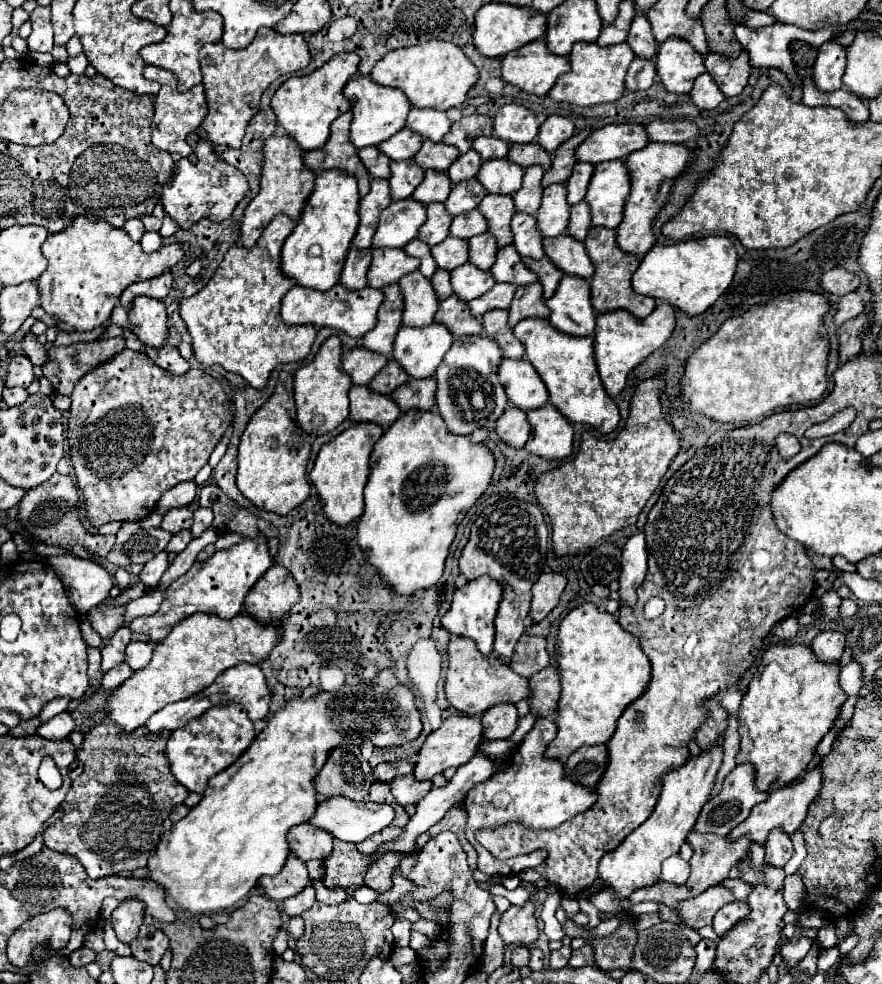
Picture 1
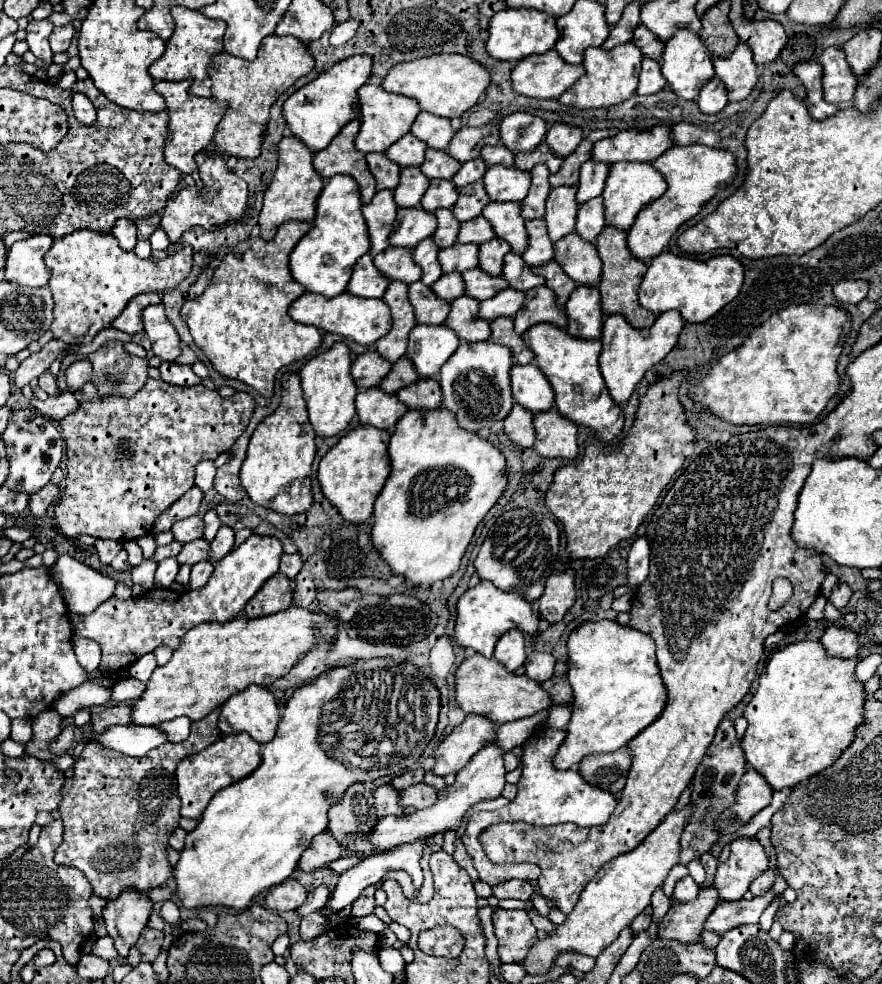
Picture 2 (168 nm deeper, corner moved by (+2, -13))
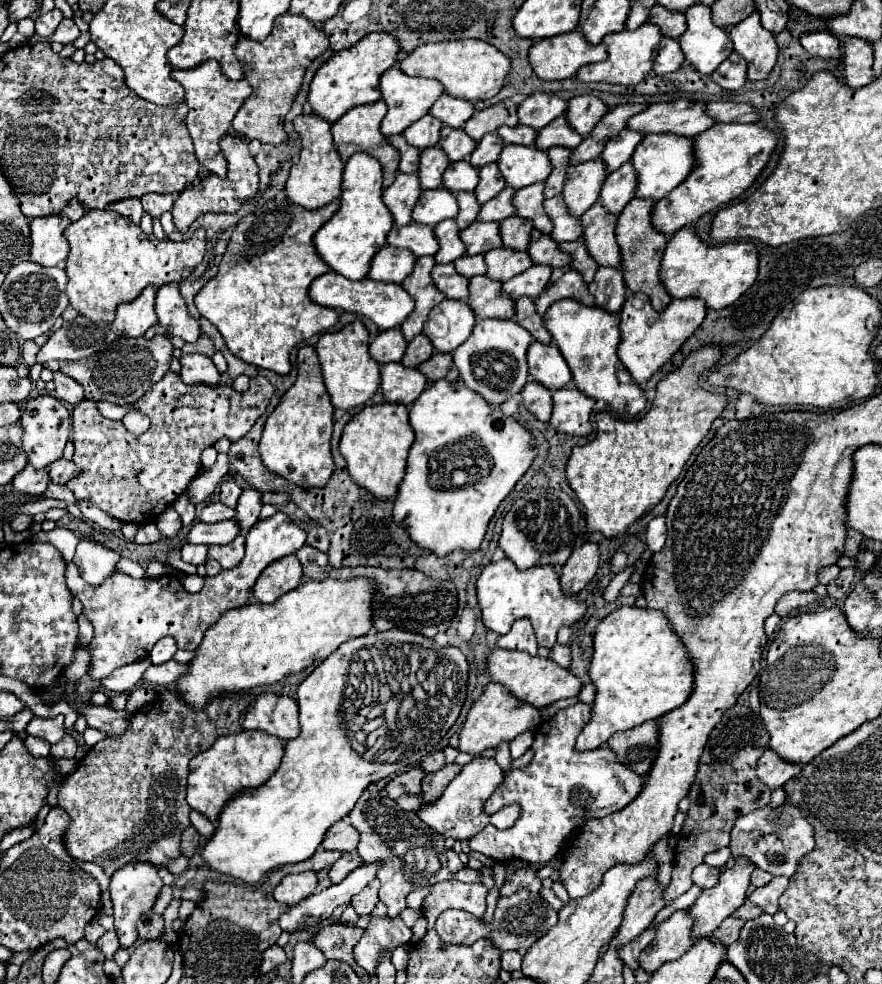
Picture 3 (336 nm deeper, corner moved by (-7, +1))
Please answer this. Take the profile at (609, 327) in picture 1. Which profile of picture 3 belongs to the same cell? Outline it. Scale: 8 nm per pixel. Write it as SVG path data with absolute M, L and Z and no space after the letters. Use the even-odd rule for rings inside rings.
M629 292L627 302L623 304L621 316L621 344L619 344L619 358L631 372L637 384L647 382L663 364L667 364L673 354L685 344L685 340L701 326L707 314L705 302L699 298L685 298L673 300L661 314L653 310L649 298L641 292Z

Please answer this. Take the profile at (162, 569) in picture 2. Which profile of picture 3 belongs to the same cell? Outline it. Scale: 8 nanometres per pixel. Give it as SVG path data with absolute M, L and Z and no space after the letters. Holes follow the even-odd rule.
M185 544L181 550L181 560L187 564L193 564L193 566L205 564L207 550L209 550L209 546L205 546L205 544Z

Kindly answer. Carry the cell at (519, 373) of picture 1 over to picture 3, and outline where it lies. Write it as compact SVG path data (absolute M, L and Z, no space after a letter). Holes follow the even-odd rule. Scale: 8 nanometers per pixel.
M533 342L527 352L527 362L531 378L545 388L557 390L571 384L571 370L555 344Z

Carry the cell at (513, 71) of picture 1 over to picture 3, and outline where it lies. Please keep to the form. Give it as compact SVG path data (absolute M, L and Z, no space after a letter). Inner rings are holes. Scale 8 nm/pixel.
M571 30L553 38L539 40L531 46L529 52L531 68L541 80L571 78L581 66L601 62L605 58L605 44L589 44L581 30Z

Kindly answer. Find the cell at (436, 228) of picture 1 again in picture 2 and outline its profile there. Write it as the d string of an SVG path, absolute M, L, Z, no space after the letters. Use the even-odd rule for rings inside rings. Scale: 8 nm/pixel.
M436 210L434 214L436 214L436 220L438 220L438 228L432 234L432 240L442 250L442 248L448 248L448 246L452 246L456 242L460 222L454 220L452 210Z

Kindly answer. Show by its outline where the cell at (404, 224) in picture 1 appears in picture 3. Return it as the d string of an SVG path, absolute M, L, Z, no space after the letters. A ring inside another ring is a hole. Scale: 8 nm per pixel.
M445 188L423 190L417 206L413 208L413 220L419 224L435 226L441 220L455 218L457 212L459 212L459 206L453 192Z

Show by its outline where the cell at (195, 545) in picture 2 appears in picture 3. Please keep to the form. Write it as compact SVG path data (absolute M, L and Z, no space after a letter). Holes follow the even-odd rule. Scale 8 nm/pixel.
M243 534L239 538L235 538L231 544L209 548L209 558L217 560L225 570L239 566L243 556L245 556L245 536Z

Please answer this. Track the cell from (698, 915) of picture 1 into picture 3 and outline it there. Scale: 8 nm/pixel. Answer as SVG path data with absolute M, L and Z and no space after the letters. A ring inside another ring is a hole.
M773 876L773 880L767 886L757 888L751 894L751 898L747 898L747 900L751 900L757 906L761 906L767 914L775 914L779 910L779 896L785 892L787 884L789 884L789 878Z

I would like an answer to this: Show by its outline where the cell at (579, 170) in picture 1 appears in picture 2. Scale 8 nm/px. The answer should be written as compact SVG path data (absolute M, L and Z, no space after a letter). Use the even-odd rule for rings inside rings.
M588 160L582 168L580 168L580 180L578 180L578 192L576 192L576 202L584 204L596 196L602 194L604 188L604 180L608 176L608 164L602 162L594 162Z

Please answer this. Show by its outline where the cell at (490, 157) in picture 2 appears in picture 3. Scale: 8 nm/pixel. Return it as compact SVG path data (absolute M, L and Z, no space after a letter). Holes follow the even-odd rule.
M501 126L497 134L505 140L505 144L521 144L521 146L531 146L537 138L537 130L527 128L527 126Z

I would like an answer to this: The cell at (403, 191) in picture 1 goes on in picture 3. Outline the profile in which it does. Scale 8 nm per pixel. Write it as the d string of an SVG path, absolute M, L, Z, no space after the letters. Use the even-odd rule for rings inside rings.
M439 146L425 148L421 152L421 164L419 164L419 178L421 178L421 188L439 188L441 178L445 168L449 166L449 158L445 158L443 150Z

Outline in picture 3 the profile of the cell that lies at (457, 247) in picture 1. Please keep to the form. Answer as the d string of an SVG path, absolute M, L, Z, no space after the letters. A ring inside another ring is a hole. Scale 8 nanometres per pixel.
M473 222L469 228L461 230L461 240L467 246L467 254L485 254L493 248L501 248L499 222Z

